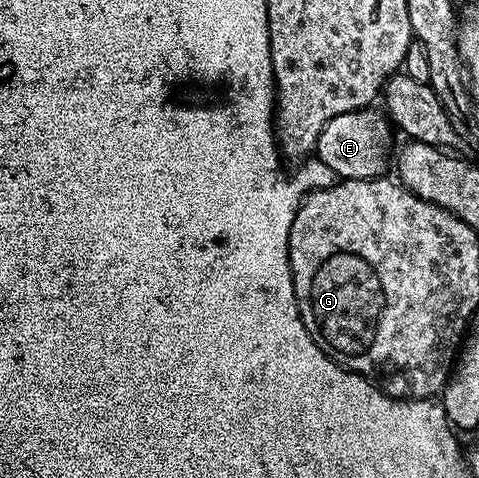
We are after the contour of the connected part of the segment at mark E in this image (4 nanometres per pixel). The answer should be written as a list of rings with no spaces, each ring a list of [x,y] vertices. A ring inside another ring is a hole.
[[[371,106],[348,114],[338,114],[324,126],[315,144],[314,154],[335,177],[342,180],[368,180],[377,179],[385,173],[392,126],[387,115],[381,109],[376,109]]]

